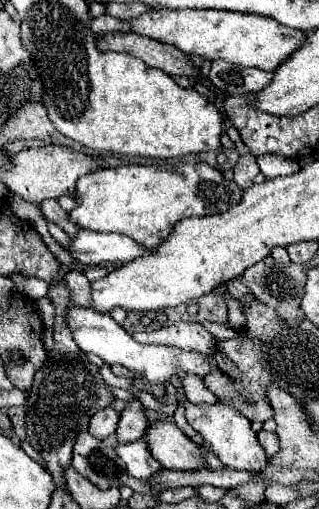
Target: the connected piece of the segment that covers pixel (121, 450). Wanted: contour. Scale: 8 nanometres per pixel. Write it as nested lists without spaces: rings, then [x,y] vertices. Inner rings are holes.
[[[143,440],[129,442],[129,444],[117,444],[115,454],[125,462],[127,474],[131,474],[133,478],[149,480],[153,474],[161,470],[161,466],[155,464],[155,458],[149,454],[147,444]]]

